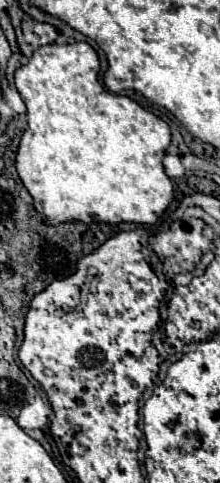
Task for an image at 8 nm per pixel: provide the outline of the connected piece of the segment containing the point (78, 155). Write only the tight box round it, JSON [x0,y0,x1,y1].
[16,42,174,224]

